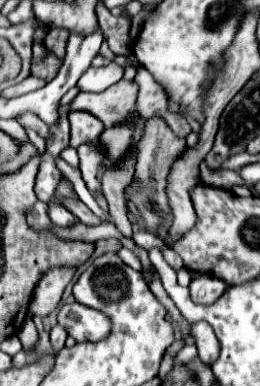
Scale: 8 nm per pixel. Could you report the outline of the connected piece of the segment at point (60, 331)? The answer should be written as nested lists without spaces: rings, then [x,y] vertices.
[[[58,324],[58,326],[54,326],[52,330],[50,330],[50,340],[52,340],[52,348],[54,348],[54,354],[64,346],[64,342],[66,342],[66,338],[68,338],[68,332],[64,332],[64,328]]]

